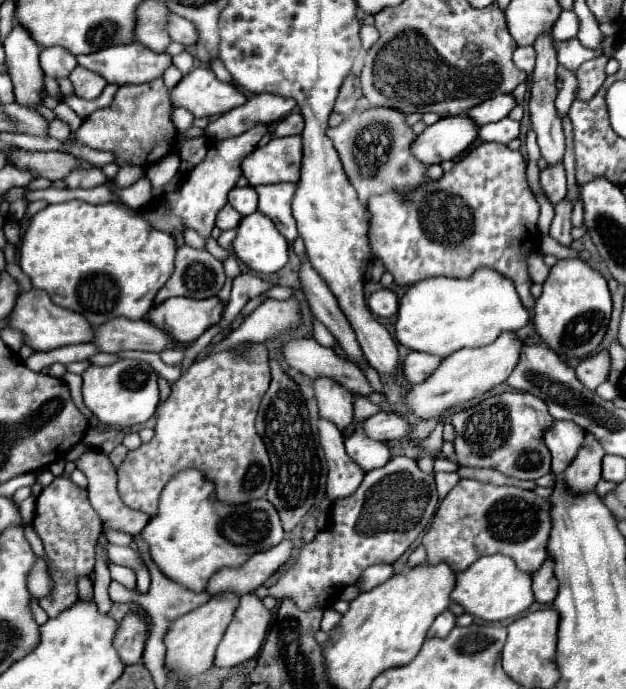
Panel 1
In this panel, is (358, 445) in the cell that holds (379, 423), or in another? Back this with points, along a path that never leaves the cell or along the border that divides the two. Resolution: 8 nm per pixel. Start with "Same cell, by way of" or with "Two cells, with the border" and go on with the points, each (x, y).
Two cells, with the border (363, 421), (362, 432), (365, 434), (365, 437), (372, 438), (373, 441), (385, 442), (388, 444)

